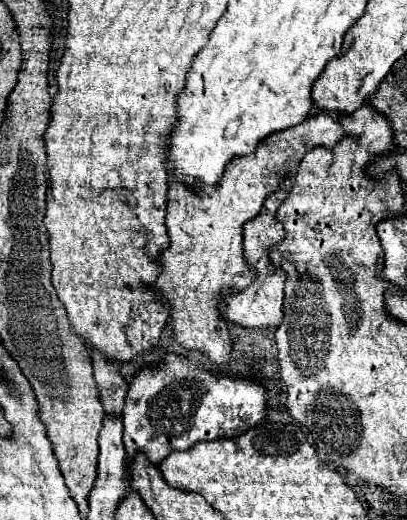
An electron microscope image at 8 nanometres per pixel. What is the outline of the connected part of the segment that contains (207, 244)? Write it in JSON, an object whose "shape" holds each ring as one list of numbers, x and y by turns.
{"shape":[[317,112,311,114,303,124,295,128,287,128,287,132,275,132,275,136,267,136,263,144,259,146,259,152,253,152,251,156,235,156,231,164,227,166,227,172,223,172,219,184,215,188,195,182,195,186,183,186,179,180,169,182,169,194,167,194,167,234,169,234,169,248,165,248,159,254,159,264,161,264,161,274,157,276,153,288,159,296,167,300,171,306,169,314,169,326,173,332,173,338,177,344,189,348,189,350,201,350,213,364,227,366,231,364,231,350,233,350,233,336,227,328,227,322,223,320,219,312,219,302,221,302,221,286,229,286,231,292,247,288,251,280,255,280,255,270,247,264,243,256,243,224,247,220,253,220,261,206,263,200,273,192,273,190,291,190,293,180,297,174,297,166,305,152,309,152,315,146,327,146,331,148,335,142,339,142,345,136,343,126,335,120,331,112]]}

